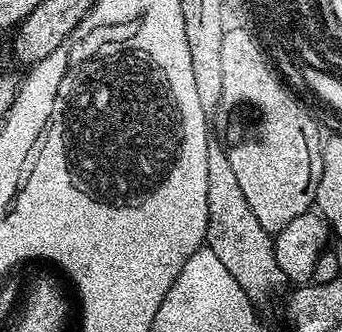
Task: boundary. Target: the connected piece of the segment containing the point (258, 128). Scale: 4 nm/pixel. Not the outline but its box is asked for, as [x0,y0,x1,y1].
[217,30,322,233]

